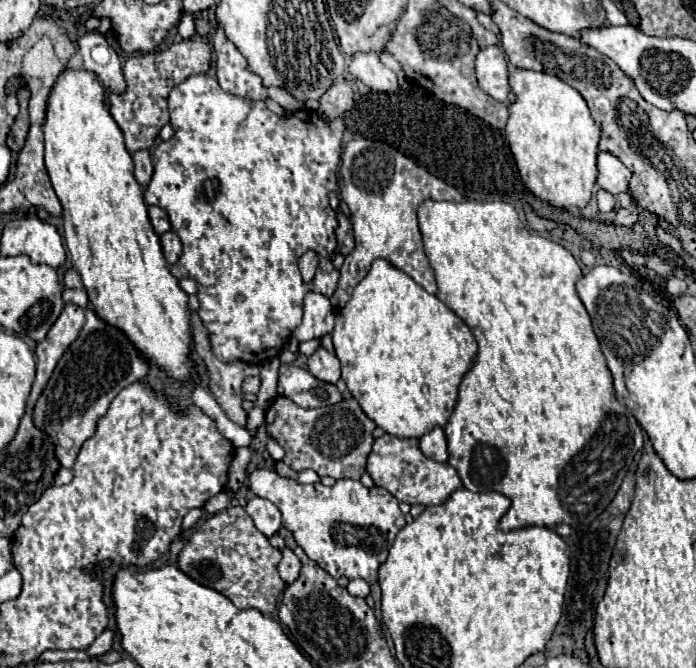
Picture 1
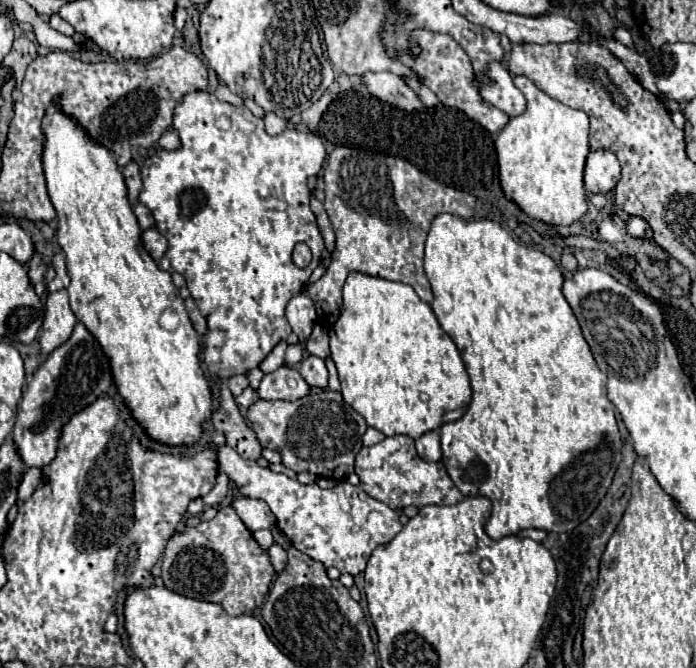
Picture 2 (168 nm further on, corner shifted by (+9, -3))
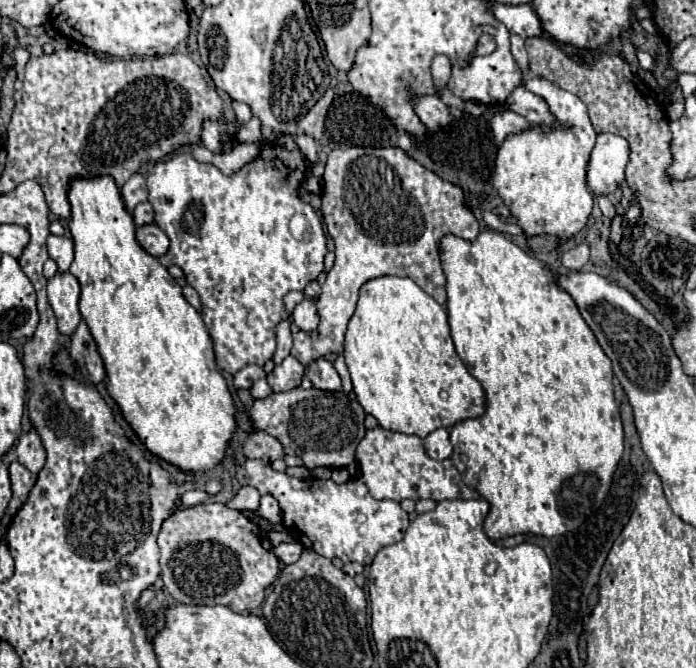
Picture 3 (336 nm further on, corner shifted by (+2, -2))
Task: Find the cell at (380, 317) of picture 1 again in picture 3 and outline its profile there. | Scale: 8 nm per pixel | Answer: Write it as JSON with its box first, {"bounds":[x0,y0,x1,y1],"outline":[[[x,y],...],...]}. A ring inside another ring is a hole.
{"bounds":[344,276,486,438],"outline":[[[380,276],[368,280],[360,288],[356,312],[348,322],[348,332],[344,340],[344,360],[352,376],[358,402],[362,404],[366,414],[372,414],[386,430],[426,438],[432,430],[452,428],[456,422],[478,418],[486,410],[484,388],[468,372],[468,368],[454,350],[446,308],[442,308],[410,278]]]}

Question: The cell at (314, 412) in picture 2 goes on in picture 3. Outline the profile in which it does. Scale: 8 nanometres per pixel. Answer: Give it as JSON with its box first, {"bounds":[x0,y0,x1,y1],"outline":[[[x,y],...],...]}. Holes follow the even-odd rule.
{"bounds":[250,388,366,468],"outline":[[[292,388],[288,392],[276,392],[268,398],[256,400],[250,410],[254,426],[278,438],[286,454],[300,456],[306,468],[344,468],[354,462],[354,448],[366,434],[364,416],[366,412],[354,394],[326,392],[316,388]]]}

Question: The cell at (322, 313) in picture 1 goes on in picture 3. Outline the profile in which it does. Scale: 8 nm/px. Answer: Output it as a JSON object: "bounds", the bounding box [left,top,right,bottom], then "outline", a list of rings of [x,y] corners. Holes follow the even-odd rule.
{"bounds":[292,300,318,332],"outline":[[[302,300],[294,312],[292,312],[292,320],[294,324],[304,330],[304,332],[310,332],[318,326],[318,312],[316,312],[316,304],[312,300]]]}

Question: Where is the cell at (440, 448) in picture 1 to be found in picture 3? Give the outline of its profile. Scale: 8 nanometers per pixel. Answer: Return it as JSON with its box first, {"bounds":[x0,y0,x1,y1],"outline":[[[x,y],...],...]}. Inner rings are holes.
{"bounds":[424,428,452,460],"outline":[[[438,428],[438,430],[430,432],[430,434],[424,438],[424,448],[426,448],[428,456],[434,458],[434,460],[450,458],[450,454],[452,454],[452,444],[450,444],[450,438],[448,438],[448,430],[446,430],[446,428]]]}

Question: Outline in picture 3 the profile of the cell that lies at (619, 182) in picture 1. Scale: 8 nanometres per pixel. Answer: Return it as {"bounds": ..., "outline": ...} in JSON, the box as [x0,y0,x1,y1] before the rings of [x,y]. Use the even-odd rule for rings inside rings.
{"bounds":[588,134,630,194],"outline":[[[598,134],[596,146],[588,162],[588,186],[600,194],[612,194],[624,180],[624,168],[628,164],[630,144],[618,134]]]}

